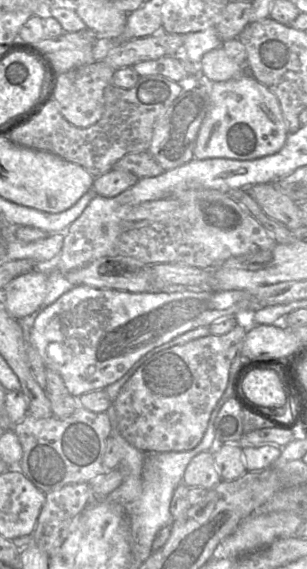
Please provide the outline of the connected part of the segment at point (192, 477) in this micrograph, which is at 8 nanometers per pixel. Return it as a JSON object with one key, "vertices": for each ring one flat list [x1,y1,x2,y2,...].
{"vertices":[[203,451,193,457,183,476,183,483,188,487,203,487,207,490,221,481,212,451]]}

